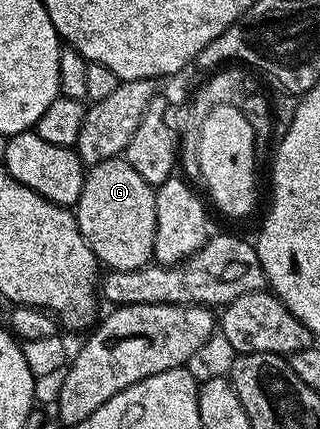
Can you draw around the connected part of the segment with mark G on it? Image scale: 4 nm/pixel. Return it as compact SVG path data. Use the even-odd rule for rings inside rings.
M123 159L100 161L98 165L94 165L88 170L83 183L83 191L75 206L75 216L83 239L87 239L91 251L106 270L135 271L153 261L153 244L157 226L156 198L154 186L148 185L143 179L143 175L139 175L139 171L135 171L135 167L131 167Z

